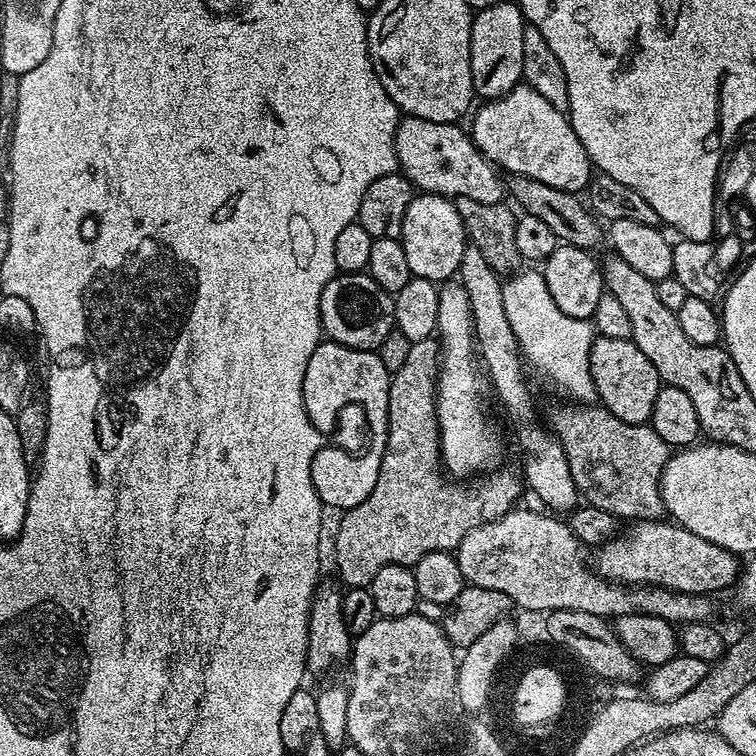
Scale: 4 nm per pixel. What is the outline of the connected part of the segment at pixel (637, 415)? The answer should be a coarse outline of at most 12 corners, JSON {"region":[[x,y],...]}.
{"region":[[596,336],[595,399],[648,424],[662,381],[632,340]]}

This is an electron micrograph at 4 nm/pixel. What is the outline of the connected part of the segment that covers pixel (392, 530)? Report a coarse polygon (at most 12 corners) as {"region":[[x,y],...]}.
{"region":[[441,345],[388,381],[378,482],[336,528],[336,568],[369,587],[517,507],[522,480],[453,482],[440,459]]}

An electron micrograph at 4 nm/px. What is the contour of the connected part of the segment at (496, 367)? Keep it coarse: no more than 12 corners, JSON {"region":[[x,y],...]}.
{"region":[[471,242],[460,285],[483,371],[516,431],[522,480],[552,514],[581,503],[536,417],[501,277]]}

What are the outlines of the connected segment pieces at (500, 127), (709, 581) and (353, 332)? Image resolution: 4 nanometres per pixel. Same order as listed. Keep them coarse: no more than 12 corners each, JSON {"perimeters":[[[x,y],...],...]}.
{"perimeters":[[[519,83],[470,135],[497,169],[583,193],[592,159],[565,113]],[[667,519],[599,545],[605,580],[695,596],[742,564]],[[337,274],[320,299],[331,343],[375,352],[396,327],[393,293]]]}

